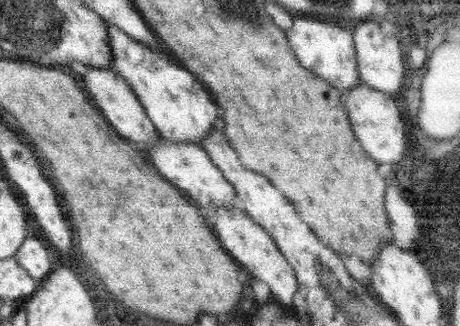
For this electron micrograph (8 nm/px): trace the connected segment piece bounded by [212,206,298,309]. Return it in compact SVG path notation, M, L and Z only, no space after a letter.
M213 206L215 211L215 224L213 231L217 232L221 244L237 259L242 268L245 268L252 278L257 278L267 284L270 290L271 300L281 308L293 309L293 294L297 290L297 284L293 269L287 264L281 252L275 248L271 236L269 236L261 226L252 222L247 214L237 208L219 208Z

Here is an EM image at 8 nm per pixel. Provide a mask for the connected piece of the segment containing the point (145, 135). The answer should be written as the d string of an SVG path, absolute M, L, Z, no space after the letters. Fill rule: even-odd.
M87 66L85 76L82 76L82 82L93 95L93 99L97 101L97 106L101 107L101 111L105 112L105 118L117 128L117 132L121 136L125 136L130 142L137 143L143 149L151 149L162 137L155 127L155 123L147 115L147 109L139 101L137 93L133 91L133 87L113 68L95 68L95 66Z

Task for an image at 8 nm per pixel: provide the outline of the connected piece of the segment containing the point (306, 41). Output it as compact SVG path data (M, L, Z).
M291 14L291 26L284 31L284 35L289 46L293 48L293 54L299 60L299 64L305 70L313 72L315 76L323 78L327 84L331 84L341 94L362 83L357 73L353 35L349 27L333 24L332 21L317 20L316 17Z

